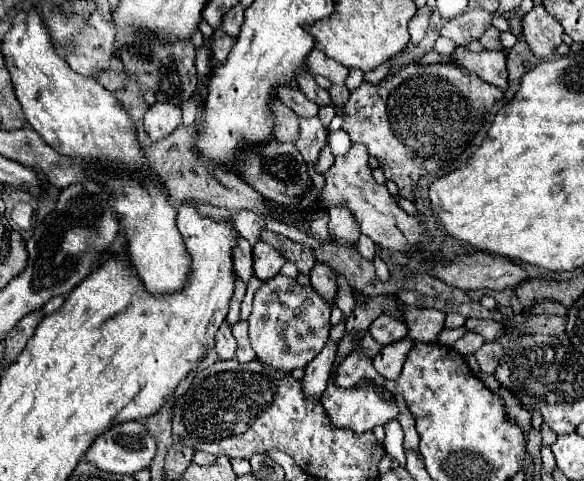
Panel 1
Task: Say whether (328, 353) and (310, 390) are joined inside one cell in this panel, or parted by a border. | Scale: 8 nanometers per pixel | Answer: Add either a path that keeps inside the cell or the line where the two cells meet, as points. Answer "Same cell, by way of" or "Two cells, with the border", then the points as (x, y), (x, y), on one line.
Same cell, by way of (319, 371)

